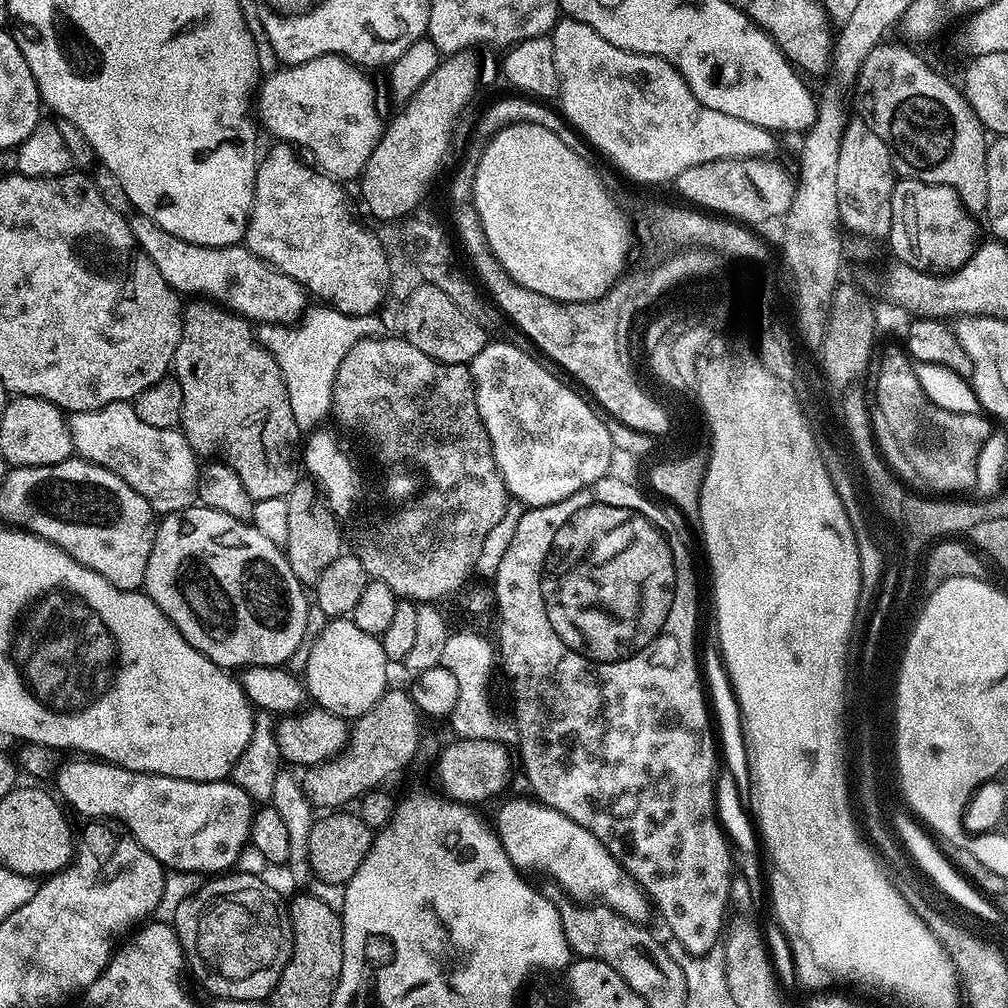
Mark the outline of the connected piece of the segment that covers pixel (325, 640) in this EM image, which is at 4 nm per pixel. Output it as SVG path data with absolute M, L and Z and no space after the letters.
M332 618L325 624L328 625L317 634L308 652L302 673L303 685L319 707L352 722L371 710L389 687L390 661L379 639L366 634L366 630L358 630L351 618Z

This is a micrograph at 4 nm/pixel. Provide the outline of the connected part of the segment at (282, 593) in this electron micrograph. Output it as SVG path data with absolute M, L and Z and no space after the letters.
M193 506L169 512L155 525L152 549L145 562L143 591L210 662L225 670L280 666L304 640L308 628L306 614L310 600L300 596L301 589L279 543L266 538L250 522L234 519L213 508Z

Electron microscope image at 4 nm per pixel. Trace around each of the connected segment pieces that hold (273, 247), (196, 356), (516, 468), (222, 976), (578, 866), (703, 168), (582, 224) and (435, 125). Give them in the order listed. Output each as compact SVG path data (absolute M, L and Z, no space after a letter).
M280 142L268 153L263 153L256 169L256 185L252 191L252 215L243 243L253 256L275 268L277 272L294 278L304 287L305 293L317 296L317 301L336 308L342 314L371 316L384 300L384 287L388 284L388 256L380 240L367 232L352 217L344 192L331 176L324 175L311 163L303 164L287 143Z
M192 302L189 304L192 305L189 308L187 305L183 309L184 325L182 326L180 341L176 347L176 359L174 361L174 379L182 386L182 414L180 415L179 427L182 429L184 437L188 440L188 444L192 447L192 451L196 453L197 457L219 457L224 464L232 468L234 474L242 482L246 494L252 497L253 501L287 496L288 491L294 487L298 479L298 473L296 473L296 464L298 468L298 444L296 448L296 439L301 439L302 433L300 427L294 422L294 416L290 410L290 402L286 394L286 382L282 378L282 370L278 370L278 364L274 362L272 353L265 351L253 340L249 321L227 310L221 310L208 302Z
M496 342L488 343L472 359L470 371L472 389L476 392L476 409L492 447L496 470L508 487L509 497L513 501L521 500L528 508L552 505L562 502L579 488L605 479L611 473L608 471L612 468L614 449L607 432L607 423L600 421L592 413L593 405L575 387L567 388L555 376L555 371L547 372L530 353L523 352L516 344Z
M236 870L209 879L178 906L171 925L184 947L187 967L192 967L193 974L204 983L206 991L213 992L213 997L267 1001L275 993L282 970L286 970L286 962L292 953L292 921L288 918L285 901L274 889L266 886L260 876Z
M527 798L524 802L508 802L501 806L500 813L494 819L494 827L500 837L502 846L510 858L510 862L515 868L528 872L545 872L548 876L556 879L556 884L564 892L569 892L571 899L576 902L596 902L603 904L605 908L613 908L619 916L625 916L627 920L644 922L650 912L650 901L644 894L644 889L636 883L625 868L615 860L582 826L578 826L566 814L558 810L548 808L546 805L537 802L535 799Z
M746 156L730 160L702 162L698 166L690 166L686 170L682 170L682 174L677 176L674 181L674 187L685 196L684 200L689 205L695 206L697 209L707 210L709 213L719 214L721 217L731 218L748 226L757 226L763 219L786 214L796 196L793 173L791 176L776 160L764 159L760 156Z
M515 124L506 126L506 130L498 130L498 134L494 134L494 138L485 144L484 153L476 167L476 177L472 179L472 203L476 205L476 214L486 234L486 242L500 265L507 270L510 278L514 278L522 286L538 294L546 294L546 298L563 300L566 304L579 300L596 300L599 296L605 296L625 271L624 259L628 256L628 216L608 199L600 181L600 172L592 169L582 157L580 152L570 150L570 146L562 142L562 138L557 138L551 130L546 130L546 126Z
M465 50L445 55L430 78L418 86L410 99L403 101L404 109L389 124L387 121L358 180L370 215L400 222L424 204L424 195L448 152L452 123L476 92L476 60L472 54Z

